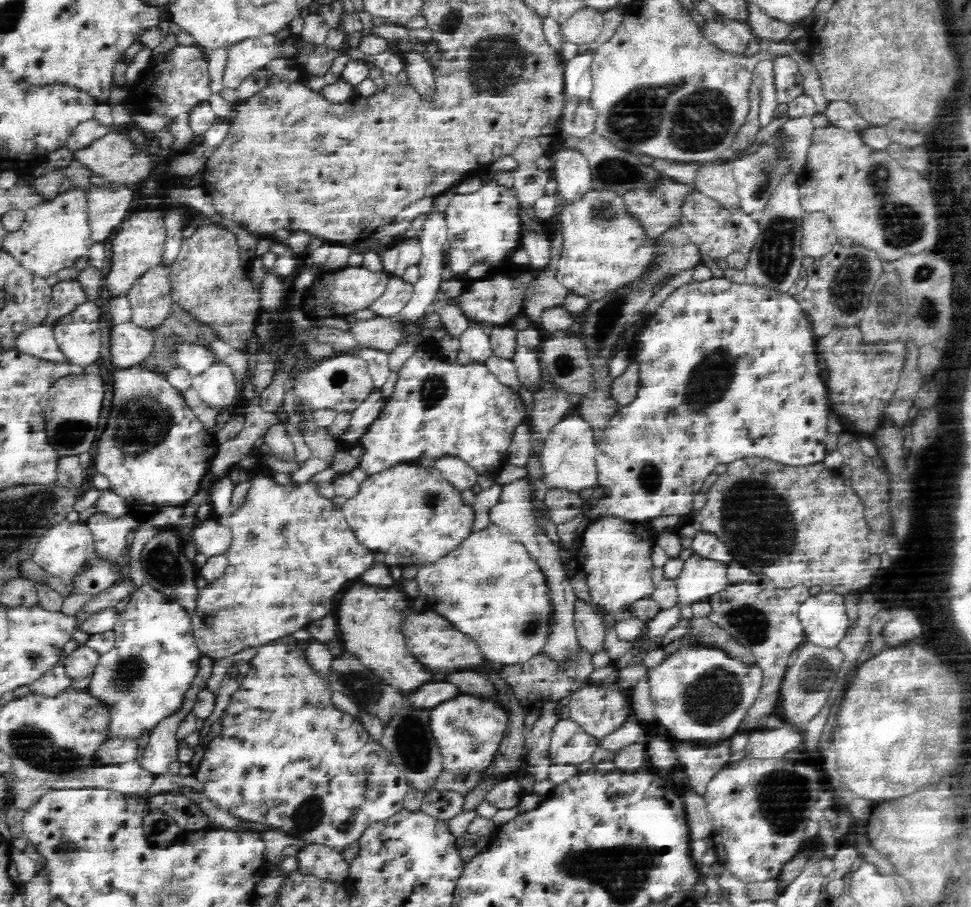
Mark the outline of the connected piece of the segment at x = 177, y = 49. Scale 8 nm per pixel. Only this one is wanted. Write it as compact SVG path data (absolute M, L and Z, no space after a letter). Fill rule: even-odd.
M176 44L172 50L168 50L158 64L147 66L140 73L136 84L132 86L135 95L127 96L128 103L146 114L156 114L160 118L168 118L168 124L164 130L168 134L174 134L169 149L184 150L190 140L194 138L190 127L190 114L200 102L208 102L212 96L210 89L210 74L208 73L208 58L202 48L194 45L182 46Z

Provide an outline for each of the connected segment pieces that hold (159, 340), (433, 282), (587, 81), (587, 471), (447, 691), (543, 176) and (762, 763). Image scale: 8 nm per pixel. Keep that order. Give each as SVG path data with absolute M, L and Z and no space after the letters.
M176 303L164 322L150 332L155 346L142 366L164 374L168 374L176 366L175 350L178 344L190 343L209 348L212 342L221 340L219 333L210 325L201 322Z
M434 212L434 214L428 214L423 228L418 236L419 245L421 246L421 256L420 262L418 263L419 267L419 280L416 284L413 285L412 298L408 300L406 306L402 308L394 316L398 320L398 323L402 327L408 327L409 325L416 325L420 323L420 320L424 318L430 307L436 294L438 294L440 289L440 282L442 282L442 270L447 267L447 251L444 250L444 244L448 242L447 237L447 224L445 223L445 217L443 212Z
M587 51L577 54L573 59L564 62L564 86L563 99L579 100L579 102L589 102L591 90L593 89L590 65L593 52Z
M570 412L552 429L540 454L546 488L562 488L577 493L585 488L594 488L598 483L596 451L592 427L579 412Z
M432 681L424 684L406 698L406 705L412 704L417 709L432 709L446 700L452 700L460 696L461 692L456 685L450 681Z
M534 163L518 165L513 170L513 191L522 207L533 206L534 201L545 195L544 186L552 179L550 171L538 168Z
M744 758L720 770L708 782L702 796L712 824L710 842L714 842L717 863L746 885L777 879L784 864L792 860L808 841L804 830L815 816L814 805L824 781L820 774L820 768L808 768L776 758Z

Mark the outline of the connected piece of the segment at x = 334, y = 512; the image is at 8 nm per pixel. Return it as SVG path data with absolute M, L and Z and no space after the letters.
M262 467L250 475L251 487L240 510L228 518L231 544L224 574L199 590L196 614L191 617L193 637L201 655L230 658L246 648L258 648L278 638L306 629L313 620L334 612L334 598L348 590L362 574L376 564L374 553L358 542L344 513L334 501L318 493L318 486L332 482L340 474L332 467L314 474L299 488L274 484Z

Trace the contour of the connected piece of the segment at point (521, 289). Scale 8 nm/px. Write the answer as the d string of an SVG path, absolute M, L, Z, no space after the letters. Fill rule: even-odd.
M528 270L516 276L496 276L492 280L480 280L474 286L470 286L470 290L464 290L458 298L454 298L458 302L464 313L470 319L472 324L492 326L492 327L508 327L512 320L523 314L525 294L530 290L530 283L534 282L532 273Z

